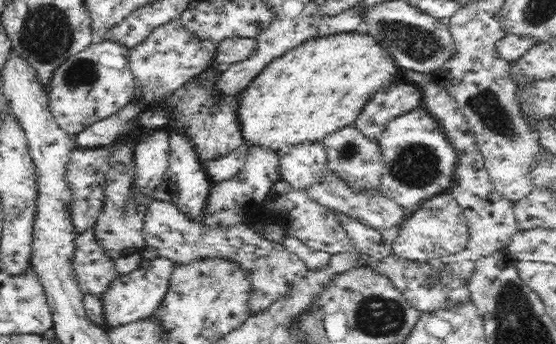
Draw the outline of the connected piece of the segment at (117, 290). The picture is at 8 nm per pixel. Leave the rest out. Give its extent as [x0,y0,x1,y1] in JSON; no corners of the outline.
[100,256,175,327]

